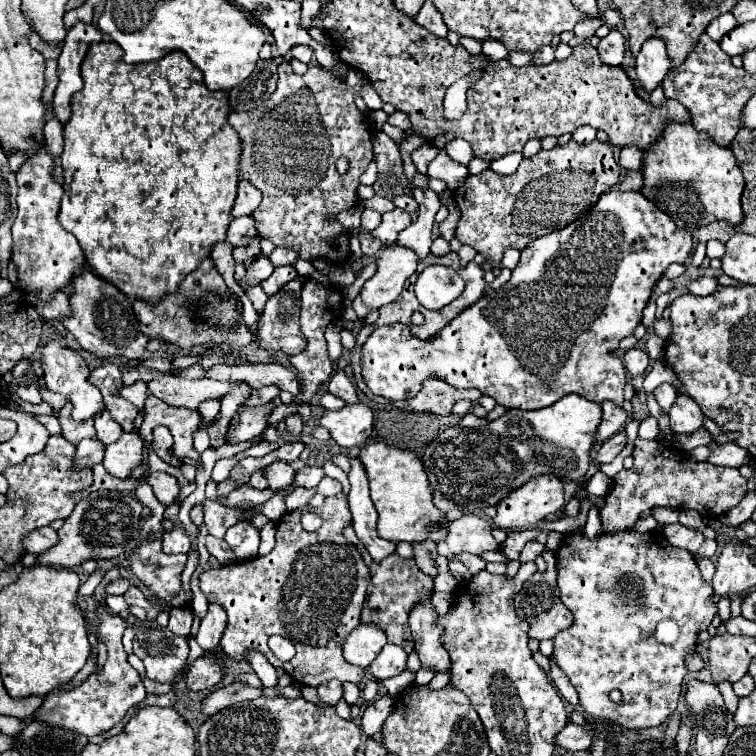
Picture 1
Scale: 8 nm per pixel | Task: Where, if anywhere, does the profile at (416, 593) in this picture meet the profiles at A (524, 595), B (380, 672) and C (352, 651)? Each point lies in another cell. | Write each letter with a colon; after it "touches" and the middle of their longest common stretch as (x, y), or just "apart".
A: apart
B: touches (400, 646)
C: touches (377, 627)

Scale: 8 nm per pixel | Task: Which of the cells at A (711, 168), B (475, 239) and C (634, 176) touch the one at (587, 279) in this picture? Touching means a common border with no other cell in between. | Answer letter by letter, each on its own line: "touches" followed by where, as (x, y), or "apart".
A: touches (664, 212)
B: touches (582, 215)
C: touches (629, 190)

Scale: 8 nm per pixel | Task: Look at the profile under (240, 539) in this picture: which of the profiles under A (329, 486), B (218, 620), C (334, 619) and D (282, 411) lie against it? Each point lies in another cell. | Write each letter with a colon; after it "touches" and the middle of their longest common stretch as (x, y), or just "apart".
A: apart
B: apart
C: touches (247, 559)
D: apart

